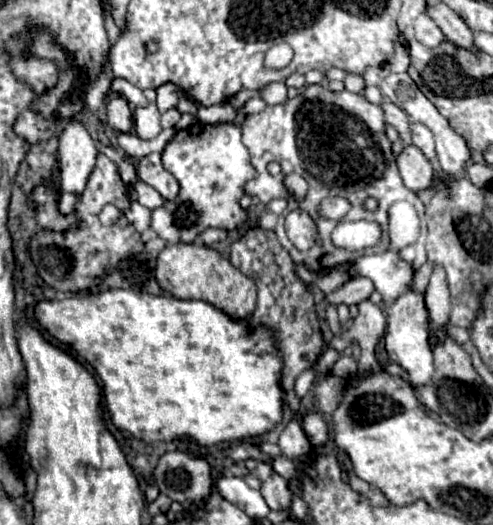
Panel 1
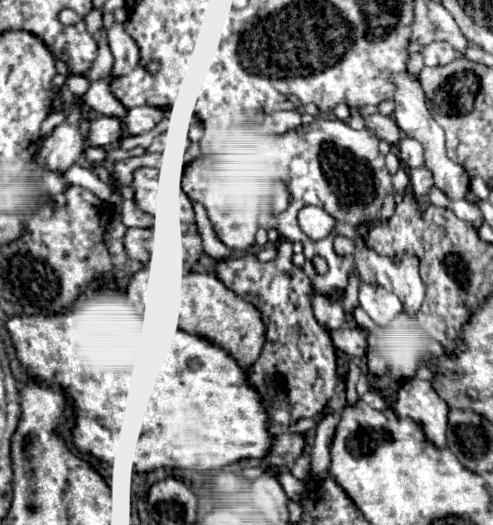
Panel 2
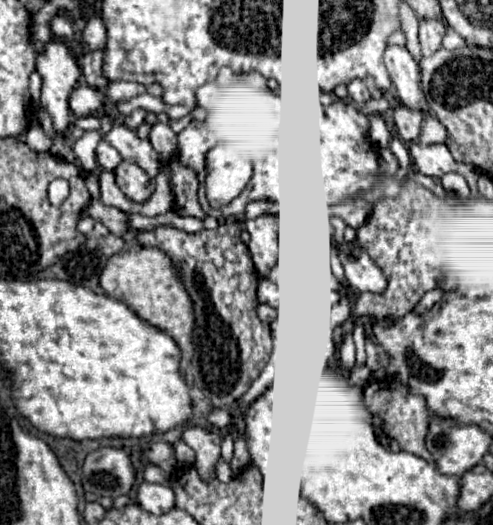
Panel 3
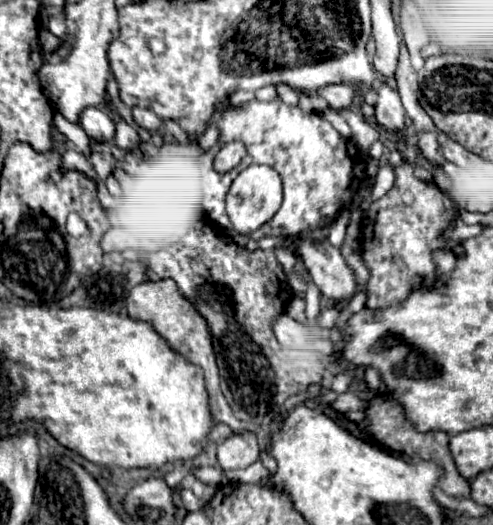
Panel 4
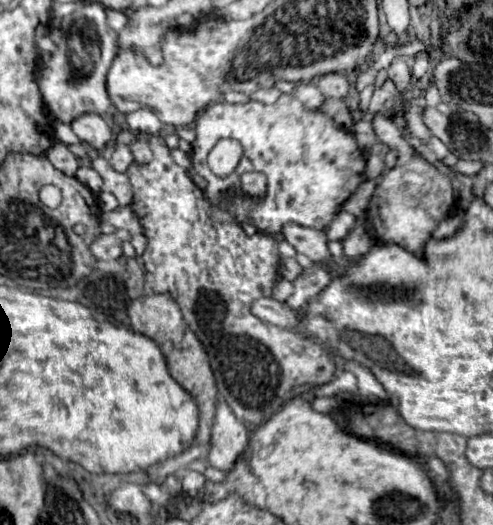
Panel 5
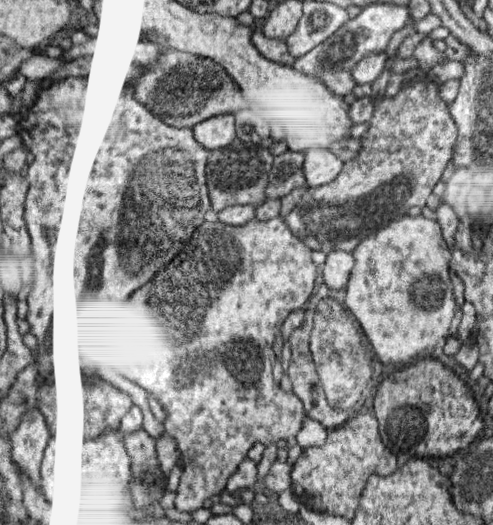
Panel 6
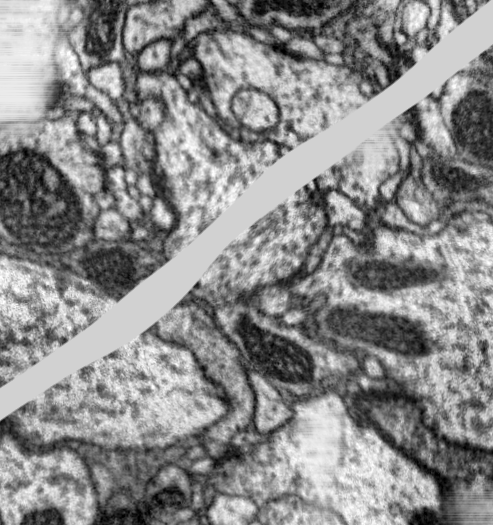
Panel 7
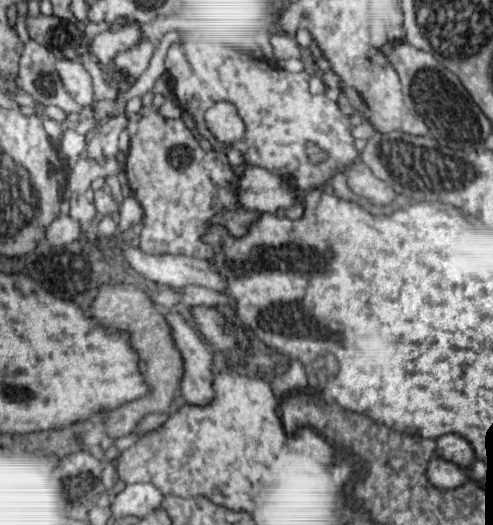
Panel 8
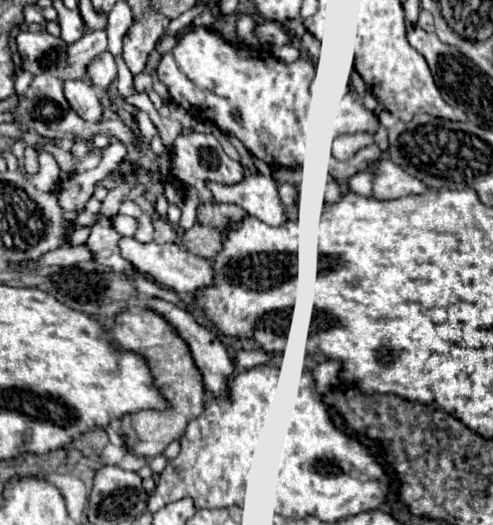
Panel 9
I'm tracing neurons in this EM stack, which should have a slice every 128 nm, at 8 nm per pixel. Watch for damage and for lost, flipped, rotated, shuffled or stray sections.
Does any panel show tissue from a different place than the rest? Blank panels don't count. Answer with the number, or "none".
6

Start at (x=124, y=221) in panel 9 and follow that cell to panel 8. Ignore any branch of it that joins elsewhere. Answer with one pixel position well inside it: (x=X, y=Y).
(x=105, y=205)

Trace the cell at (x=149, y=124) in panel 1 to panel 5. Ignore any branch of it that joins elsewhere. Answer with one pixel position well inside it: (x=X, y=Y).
(x=146, y=122)

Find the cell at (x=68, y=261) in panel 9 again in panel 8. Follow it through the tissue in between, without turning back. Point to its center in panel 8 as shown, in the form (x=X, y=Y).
(x=64, y=230)

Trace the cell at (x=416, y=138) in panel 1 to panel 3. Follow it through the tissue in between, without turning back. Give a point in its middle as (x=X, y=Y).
(x=407, y=124)

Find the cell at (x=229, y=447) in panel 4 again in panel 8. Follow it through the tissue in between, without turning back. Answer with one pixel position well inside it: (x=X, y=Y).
(x=197, y=386)

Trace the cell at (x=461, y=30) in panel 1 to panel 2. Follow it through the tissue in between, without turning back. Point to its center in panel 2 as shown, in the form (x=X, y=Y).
(x=434, y=22)

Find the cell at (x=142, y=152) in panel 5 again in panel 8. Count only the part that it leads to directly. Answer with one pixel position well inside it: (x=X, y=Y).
(x=105, y=144)

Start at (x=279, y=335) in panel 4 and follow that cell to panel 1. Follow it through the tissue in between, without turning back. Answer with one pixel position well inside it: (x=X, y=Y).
(x=355, y=291)

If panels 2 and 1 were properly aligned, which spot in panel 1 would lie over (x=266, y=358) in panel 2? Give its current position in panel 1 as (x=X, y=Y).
(x=252, y=327)

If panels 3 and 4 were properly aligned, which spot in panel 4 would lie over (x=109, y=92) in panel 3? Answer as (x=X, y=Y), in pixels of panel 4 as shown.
(x=129, y=124)

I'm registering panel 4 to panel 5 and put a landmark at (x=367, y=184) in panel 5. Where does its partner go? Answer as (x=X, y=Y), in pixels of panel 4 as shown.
(x=365, y=183)

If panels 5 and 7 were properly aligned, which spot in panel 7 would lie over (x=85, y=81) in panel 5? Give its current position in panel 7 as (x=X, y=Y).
(x=109, y=38)

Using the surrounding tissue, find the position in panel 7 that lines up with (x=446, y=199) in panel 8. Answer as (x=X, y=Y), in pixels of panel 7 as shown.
(x=473, y=207)

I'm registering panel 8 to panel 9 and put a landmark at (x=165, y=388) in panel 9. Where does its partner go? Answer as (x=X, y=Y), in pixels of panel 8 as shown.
(x=127, y=374)

